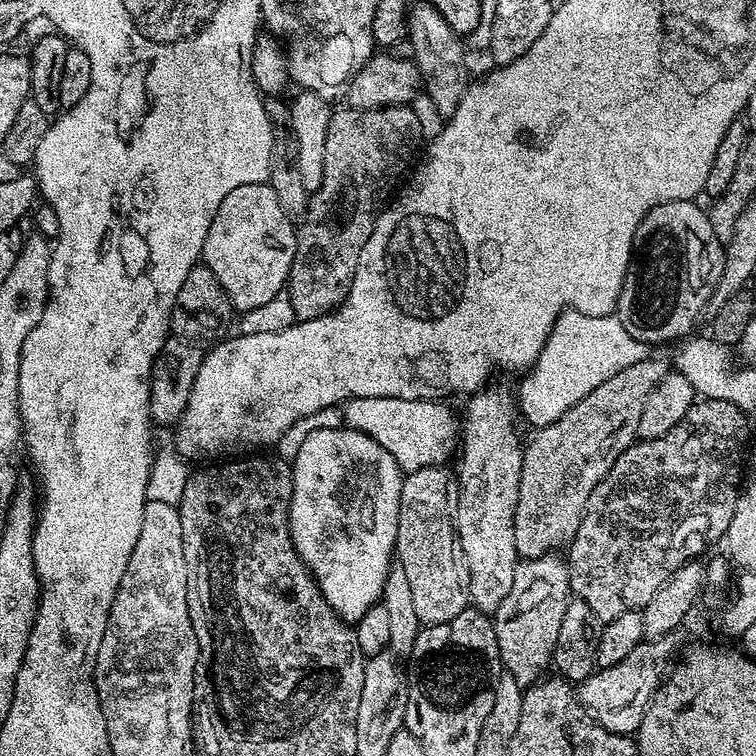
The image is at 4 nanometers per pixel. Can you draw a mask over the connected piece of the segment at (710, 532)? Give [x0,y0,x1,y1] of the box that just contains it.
[566,399,748,622]

